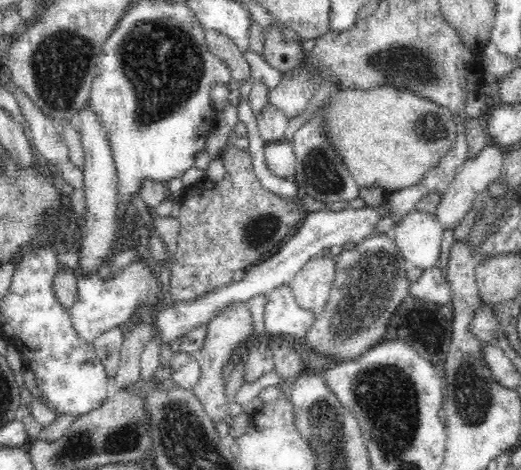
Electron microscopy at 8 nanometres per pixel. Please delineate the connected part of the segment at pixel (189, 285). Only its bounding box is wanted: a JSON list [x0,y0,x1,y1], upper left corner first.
[170,143,301,302]

